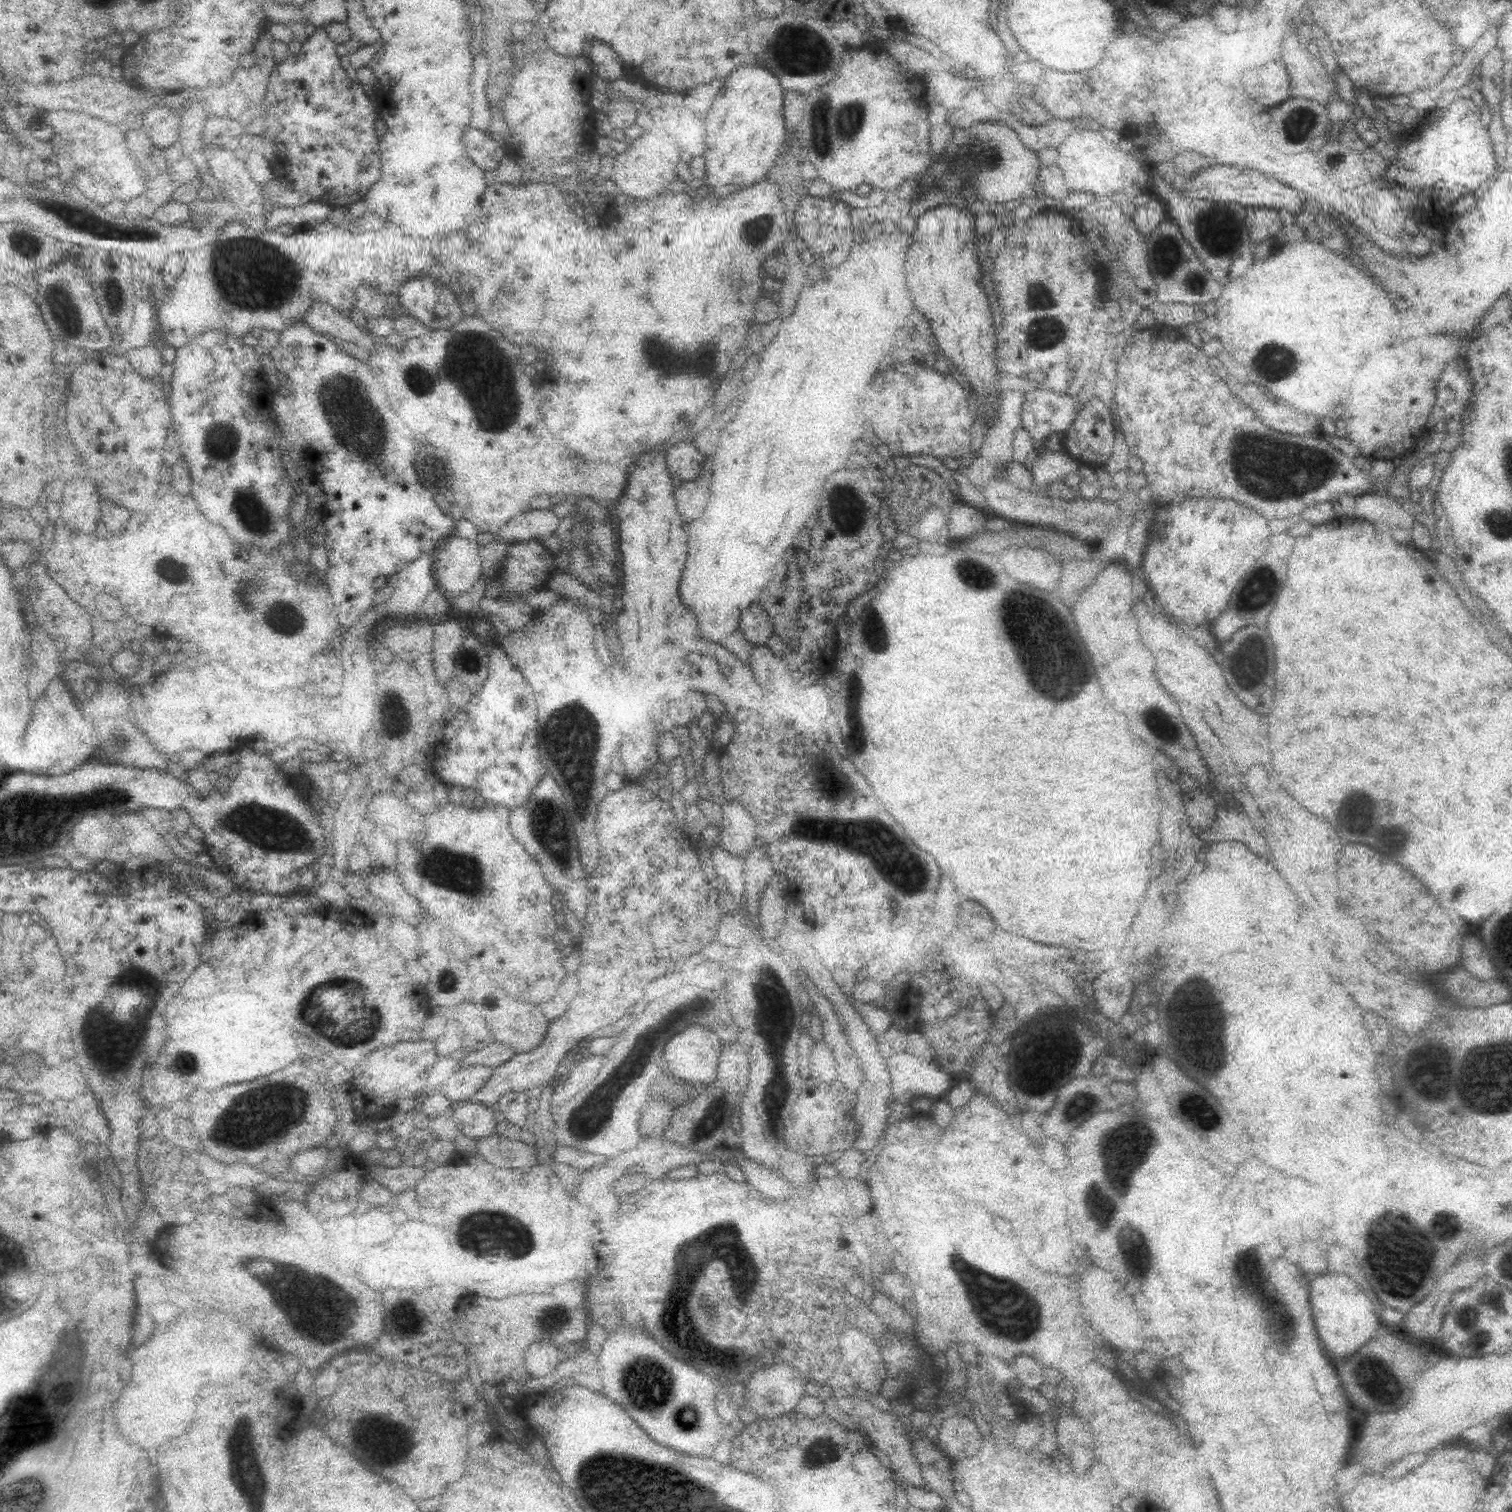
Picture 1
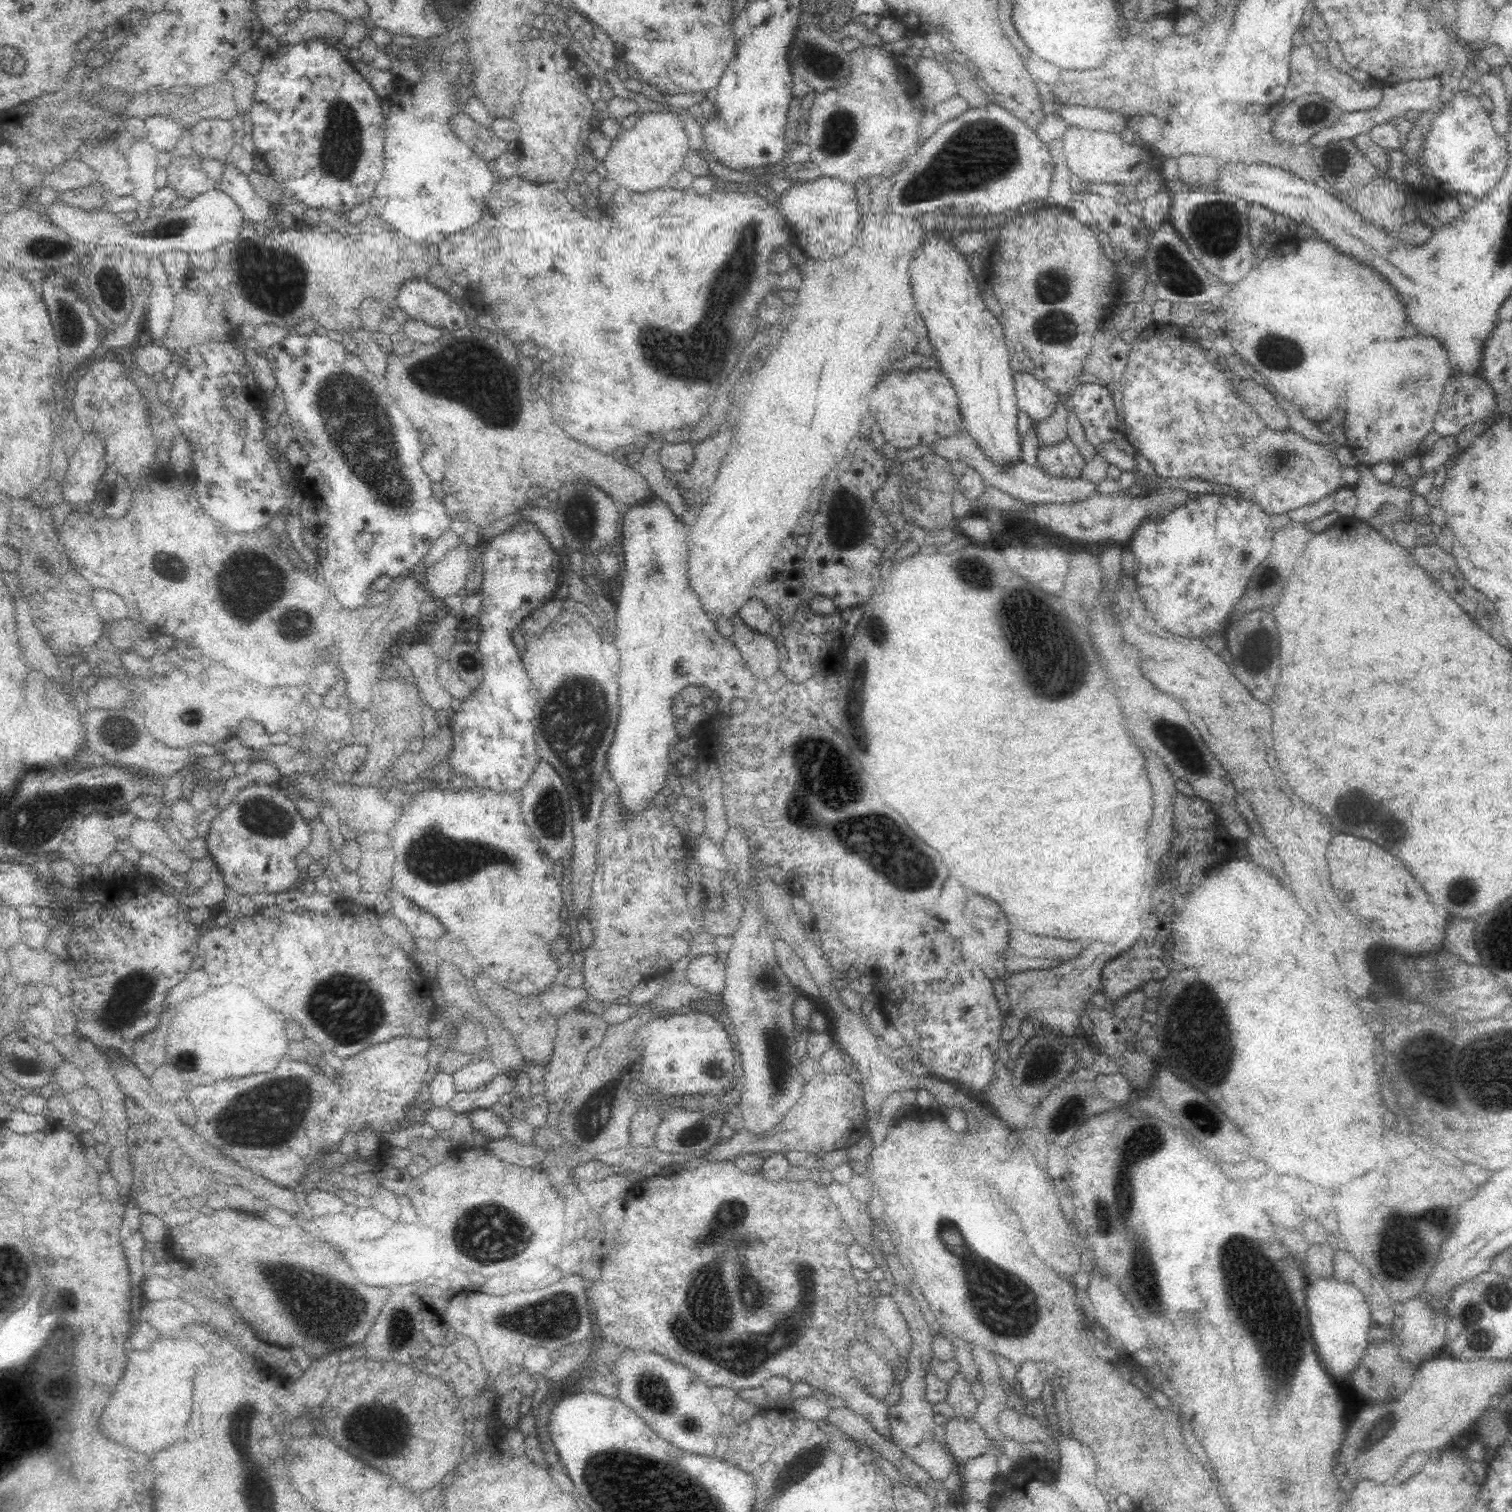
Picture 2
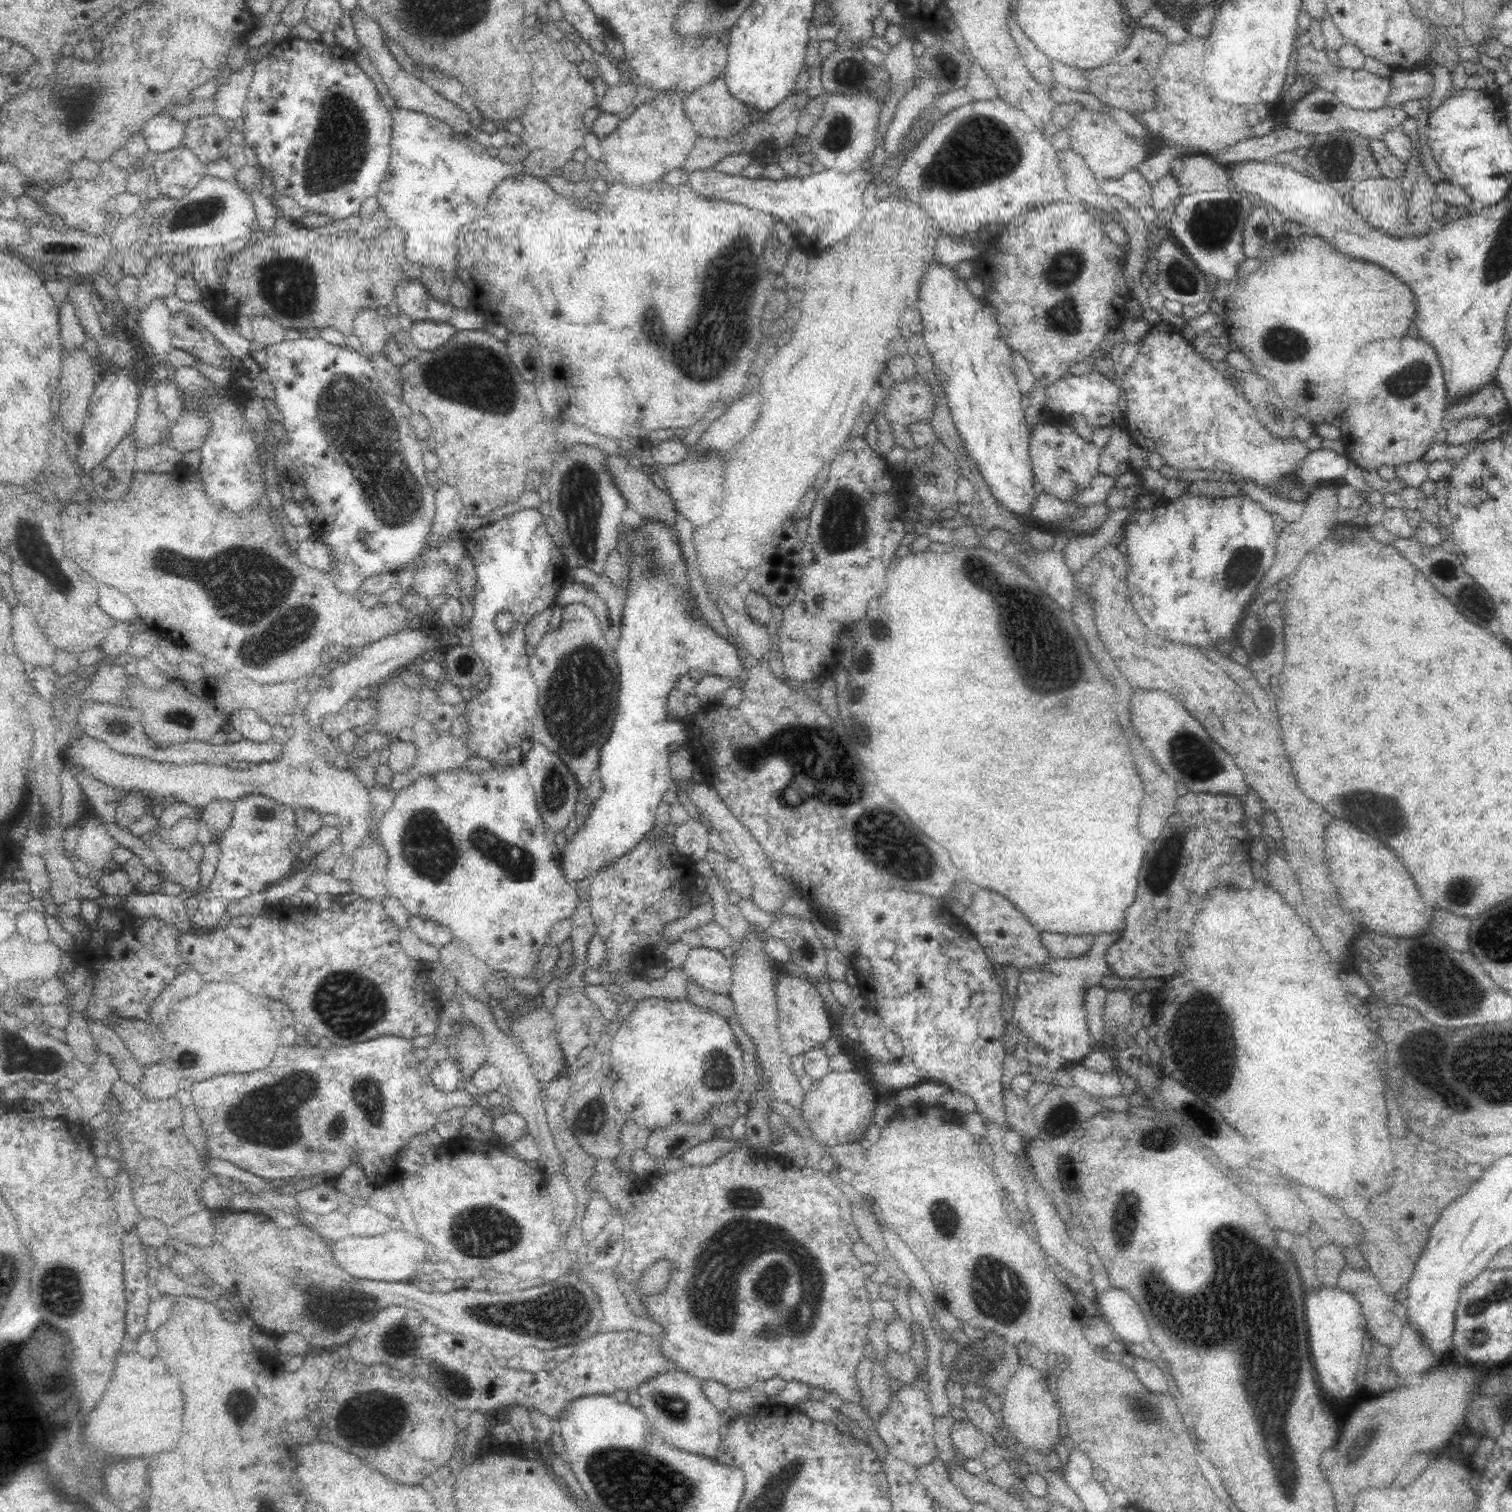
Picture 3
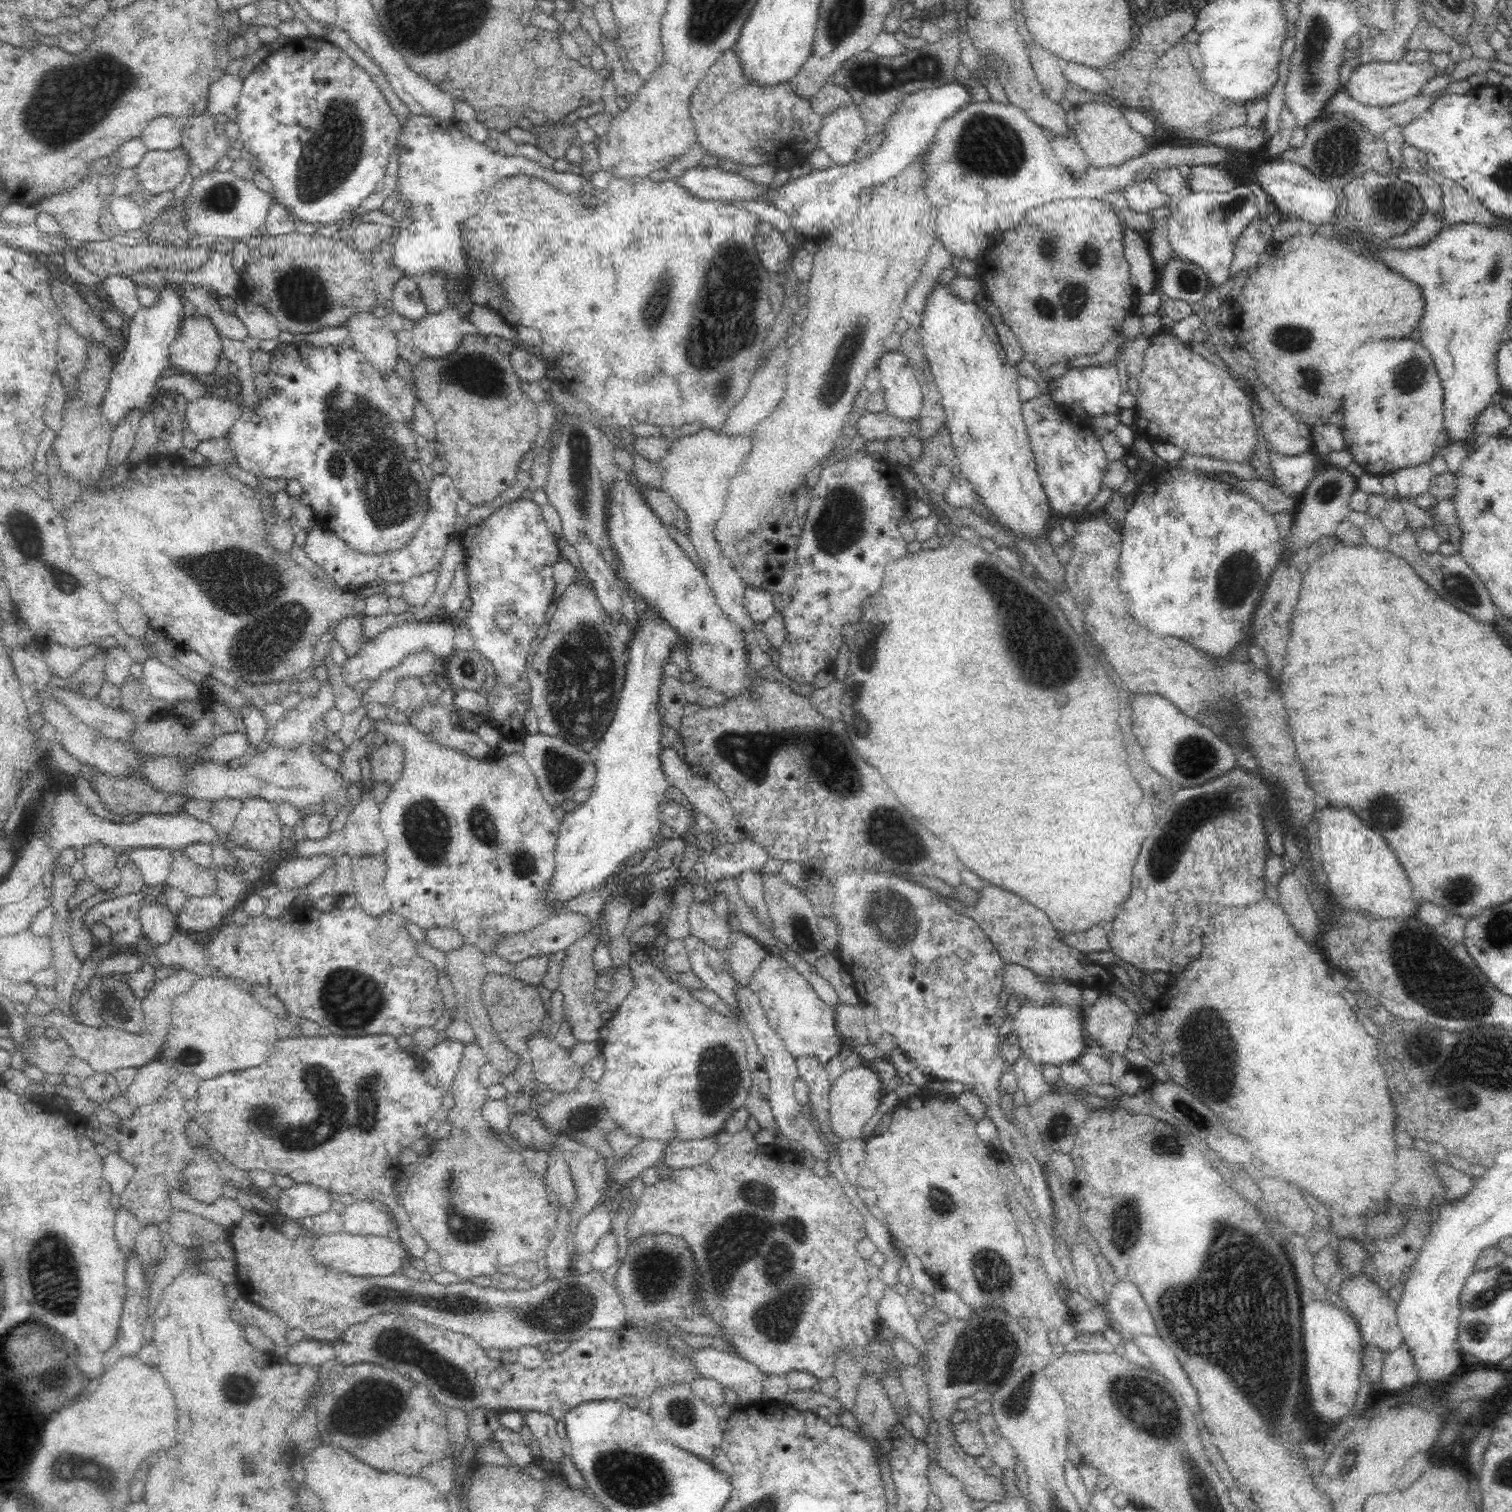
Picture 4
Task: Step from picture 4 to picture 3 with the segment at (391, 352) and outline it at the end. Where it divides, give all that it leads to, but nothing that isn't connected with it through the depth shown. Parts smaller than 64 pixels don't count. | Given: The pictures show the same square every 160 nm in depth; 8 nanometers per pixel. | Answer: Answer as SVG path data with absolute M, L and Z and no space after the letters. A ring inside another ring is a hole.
M362 308L354 322L353 335L362 343L362 352L366 356L384 354L386 340L392 333L390 320L378 314L376 309Z

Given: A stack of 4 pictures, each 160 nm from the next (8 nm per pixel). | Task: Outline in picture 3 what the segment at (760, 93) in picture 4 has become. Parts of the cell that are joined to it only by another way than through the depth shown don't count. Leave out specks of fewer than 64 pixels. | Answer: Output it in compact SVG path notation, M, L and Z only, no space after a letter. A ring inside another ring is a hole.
M721 74L719 79L711 82L708 86L698 88L696 92L692 92L683 100L685 115L695 128L698 137L728 138L734 136L744 130L748 125L758 122L764 114L758 114L752 109L748 109L744 103L740 103L738 99L734 99L726 84L724 83L724 75Z

